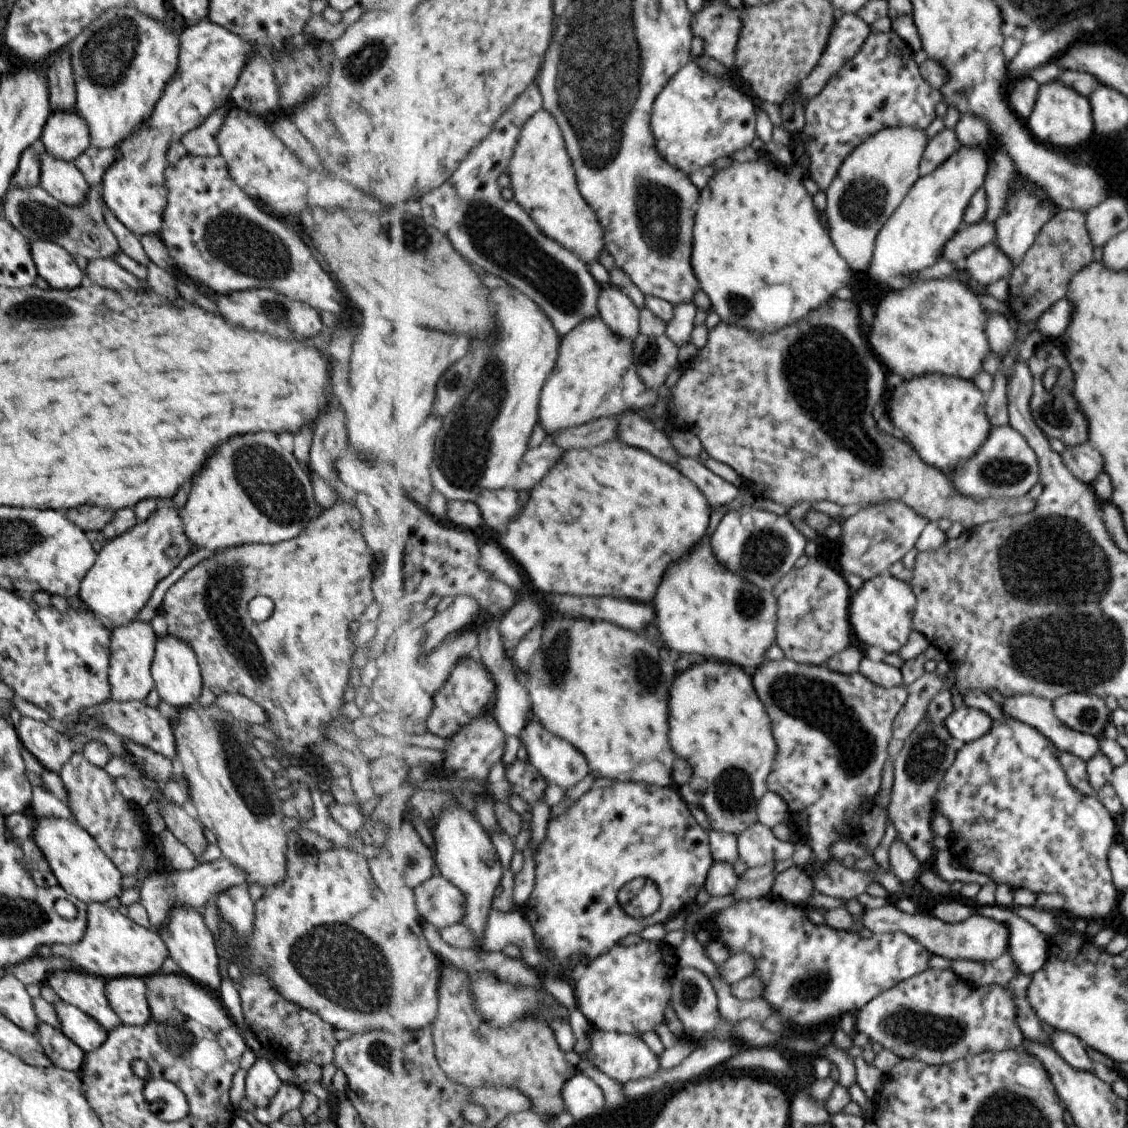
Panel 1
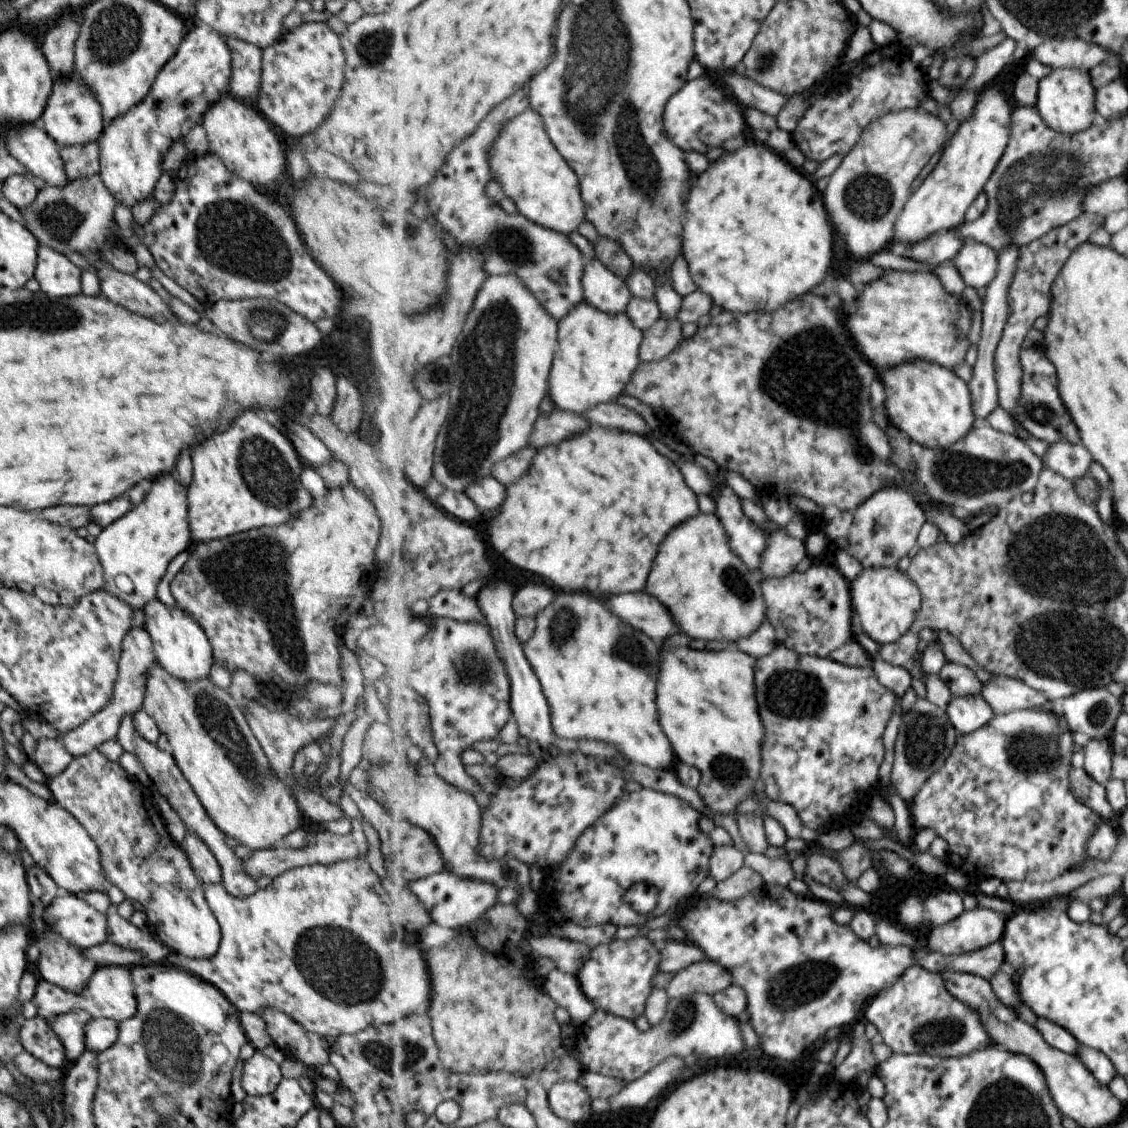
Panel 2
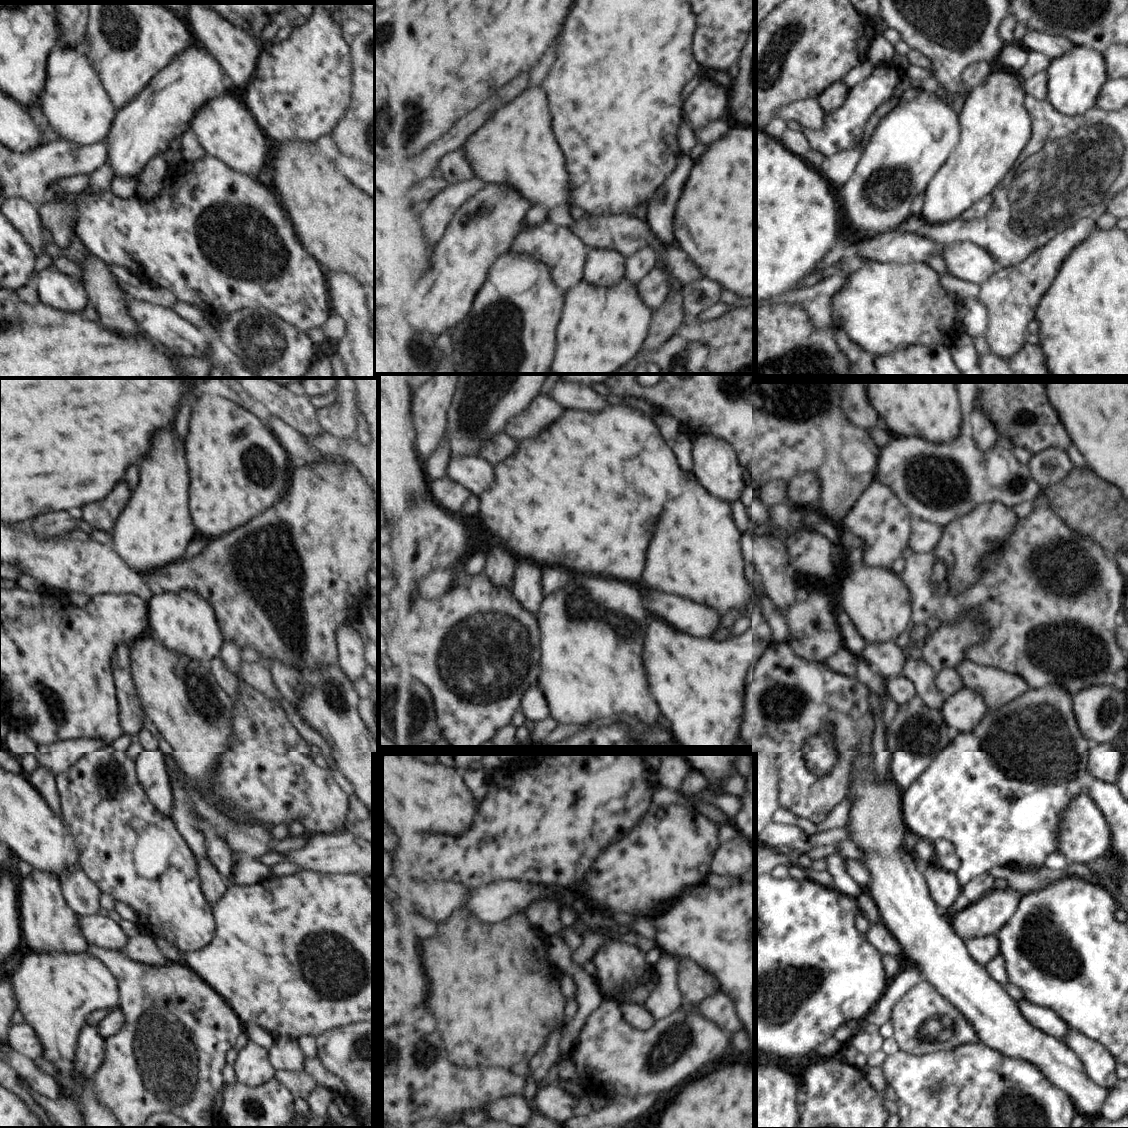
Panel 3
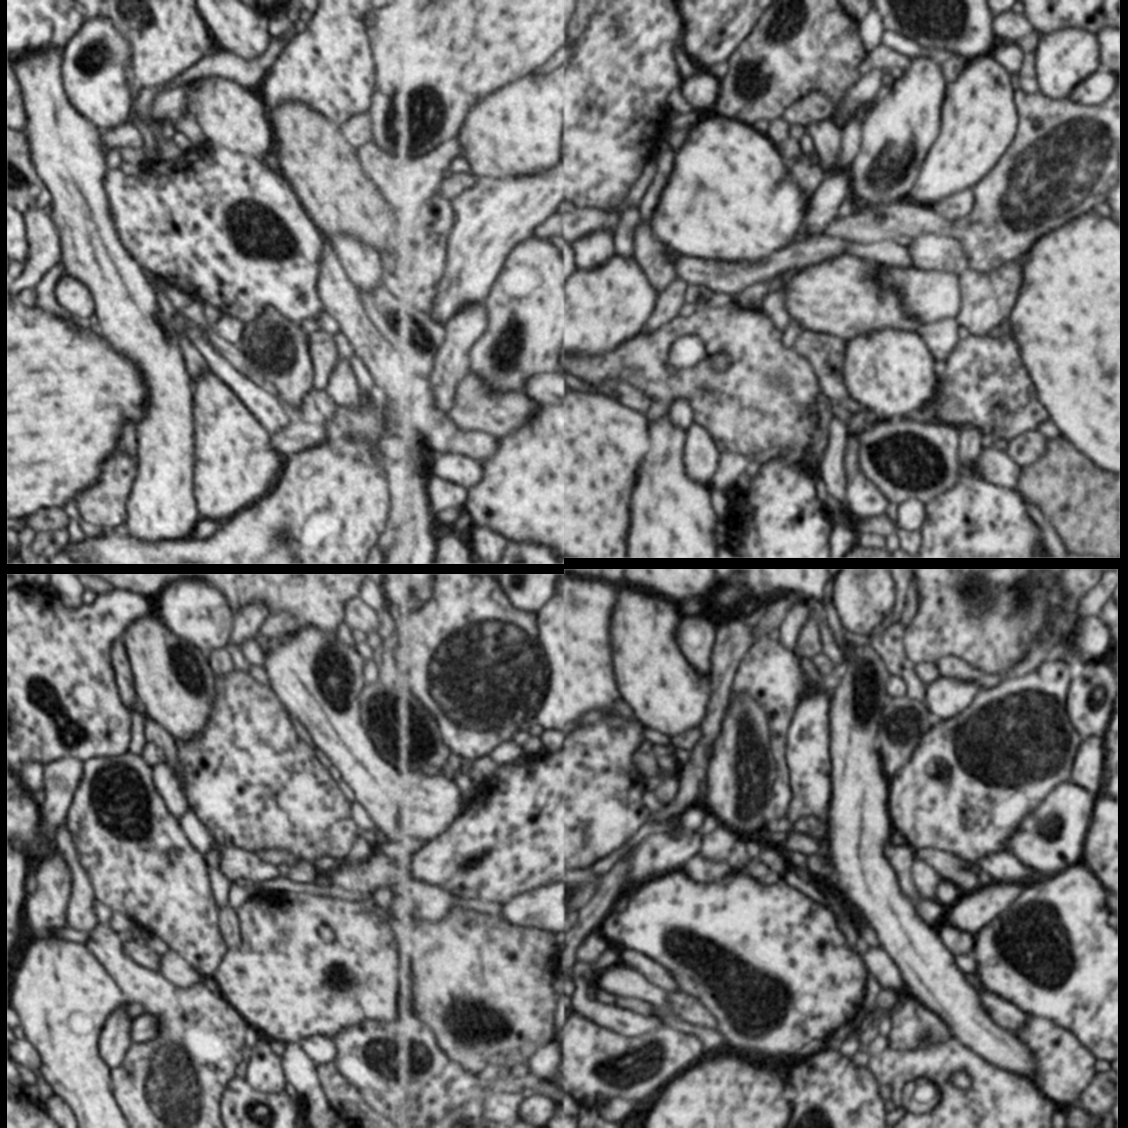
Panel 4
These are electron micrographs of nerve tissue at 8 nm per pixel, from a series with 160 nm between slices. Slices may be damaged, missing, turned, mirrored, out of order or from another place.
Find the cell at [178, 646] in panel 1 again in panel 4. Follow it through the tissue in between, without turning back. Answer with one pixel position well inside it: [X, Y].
[192, 610]

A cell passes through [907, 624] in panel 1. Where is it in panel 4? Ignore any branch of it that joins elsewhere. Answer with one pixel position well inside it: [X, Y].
[864, 592]

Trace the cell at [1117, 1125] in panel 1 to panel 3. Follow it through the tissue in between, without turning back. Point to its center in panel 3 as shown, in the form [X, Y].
[902, 893]

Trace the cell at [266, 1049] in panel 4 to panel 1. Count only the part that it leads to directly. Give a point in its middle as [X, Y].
[261, 1083]

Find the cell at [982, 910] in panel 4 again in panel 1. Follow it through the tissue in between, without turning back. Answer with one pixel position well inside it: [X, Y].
[981, 939]

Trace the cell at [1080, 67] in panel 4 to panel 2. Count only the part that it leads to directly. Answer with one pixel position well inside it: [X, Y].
[1066, 104]

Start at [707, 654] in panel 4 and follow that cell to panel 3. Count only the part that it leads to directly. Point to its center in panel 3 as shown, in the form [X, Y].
[702, 621]

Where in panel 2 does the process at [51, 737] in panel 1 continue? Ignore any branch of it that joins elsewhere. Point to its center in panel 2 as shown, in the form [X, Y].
[50, 757]

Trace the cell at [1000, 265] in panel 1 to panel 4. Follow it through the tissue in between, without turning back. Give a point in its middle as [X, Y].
[929, 252]

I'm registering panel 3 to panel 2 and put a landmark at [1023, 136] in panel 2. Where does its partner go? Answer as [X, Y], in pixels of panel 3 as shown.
[1029, 134]

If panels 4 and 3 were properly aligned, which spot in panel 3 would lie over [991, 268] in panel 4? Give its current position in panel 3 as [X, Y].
[1006, 273]

